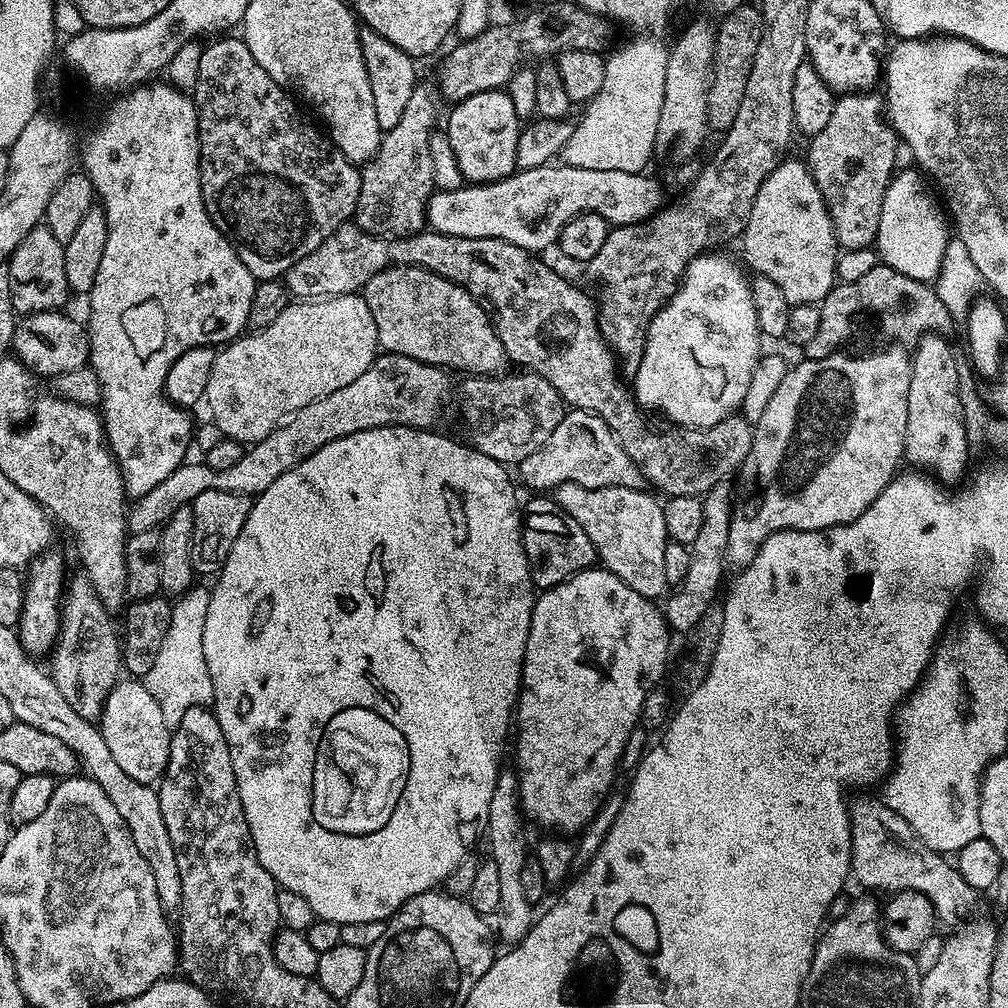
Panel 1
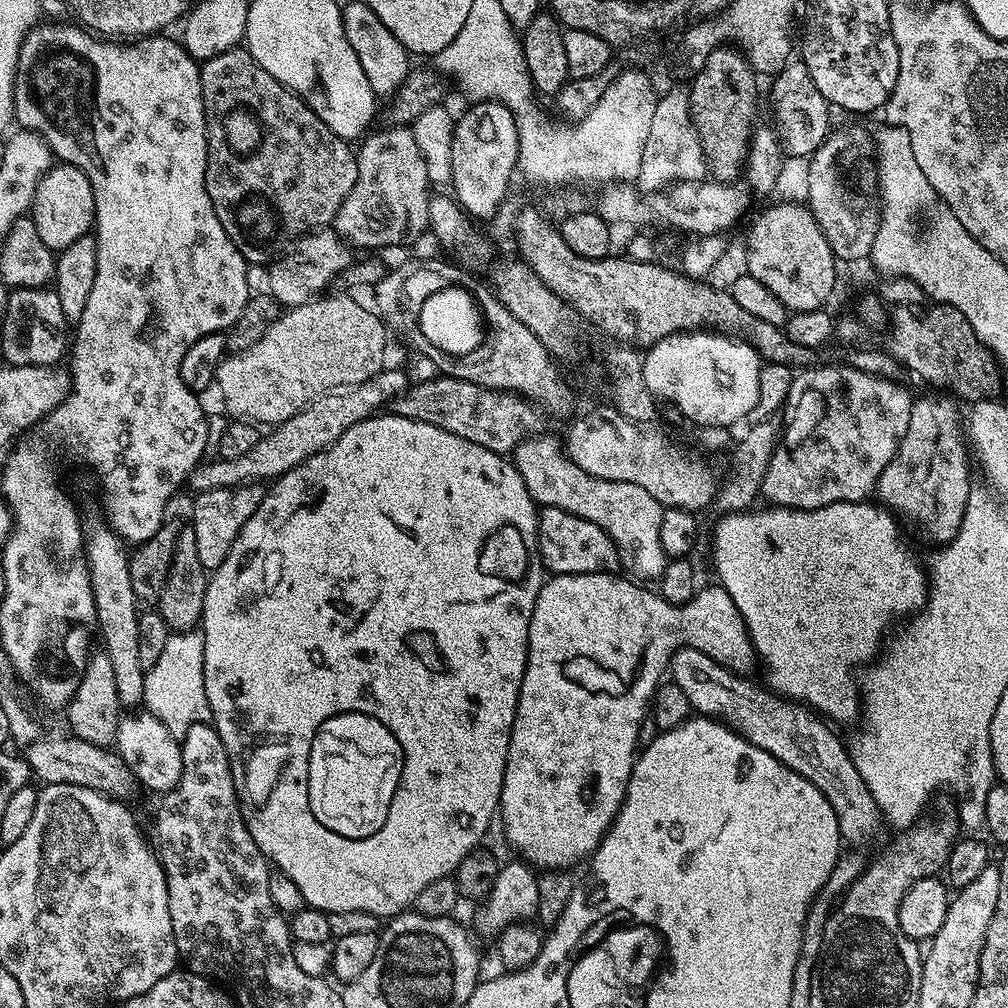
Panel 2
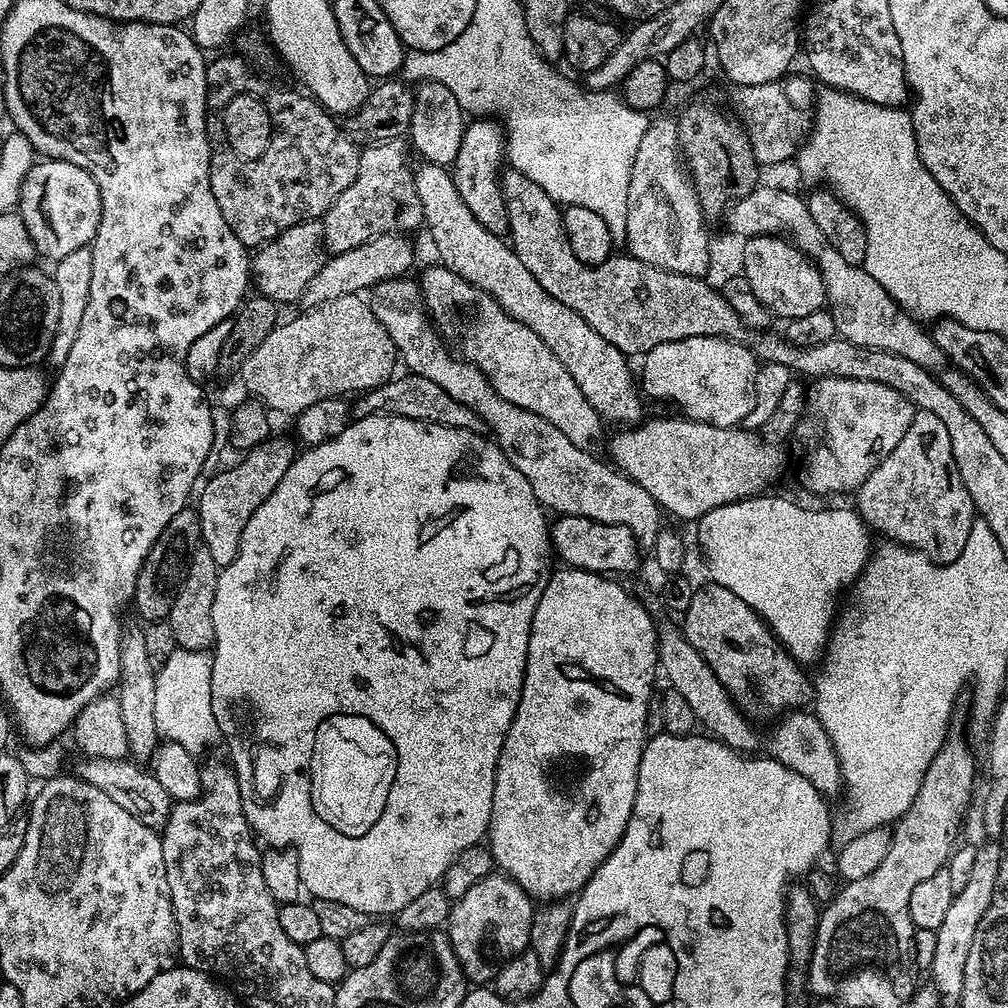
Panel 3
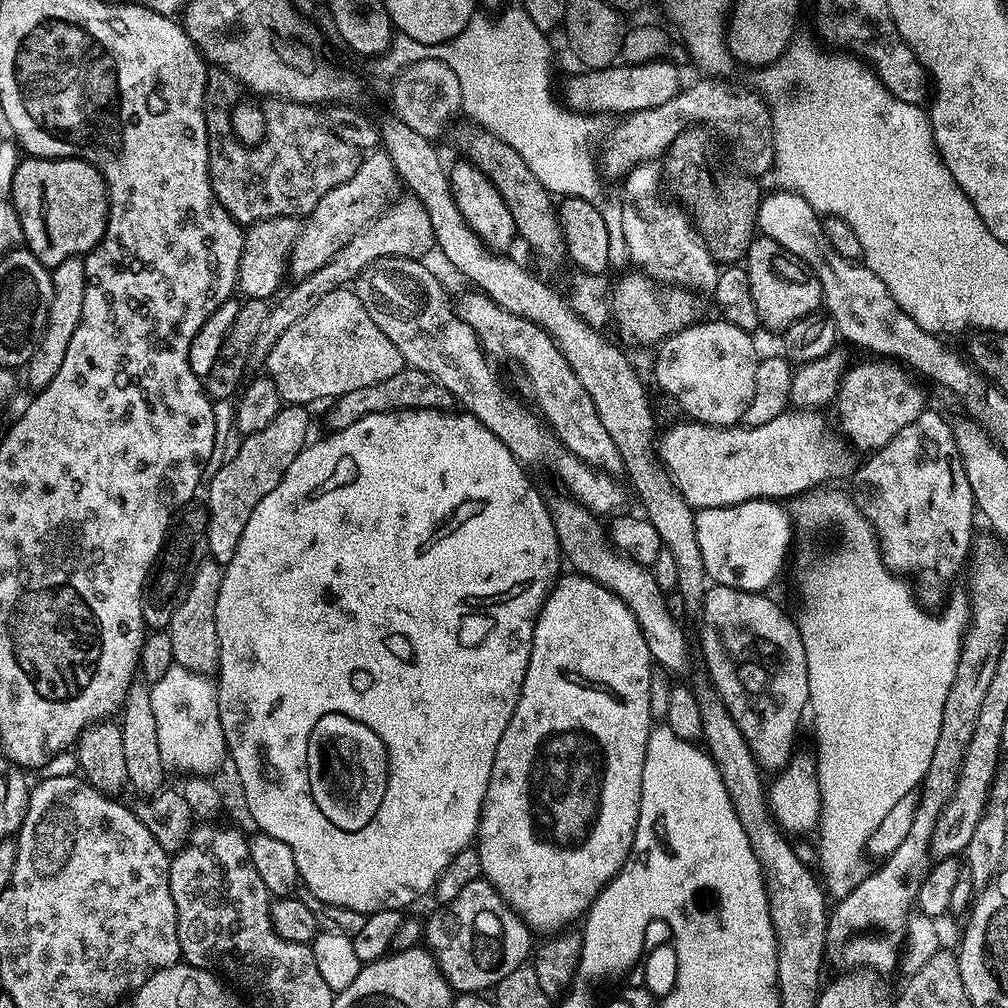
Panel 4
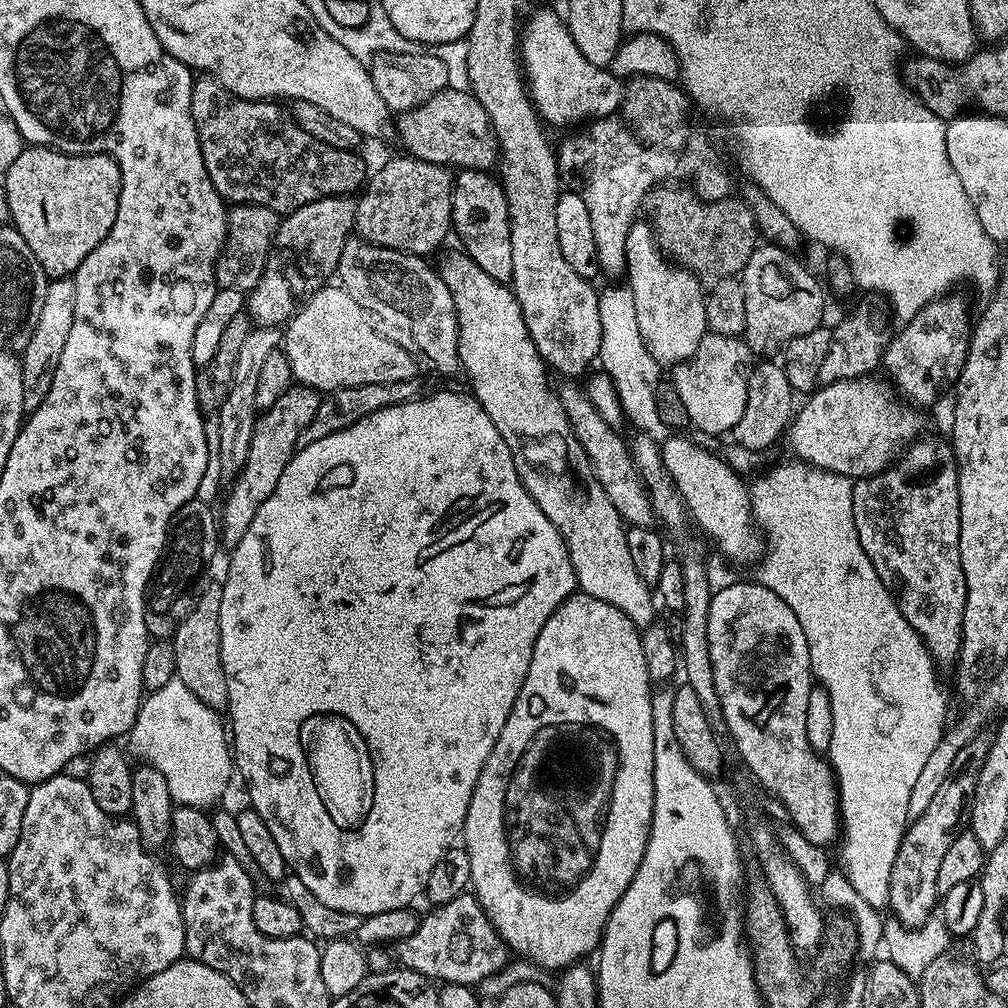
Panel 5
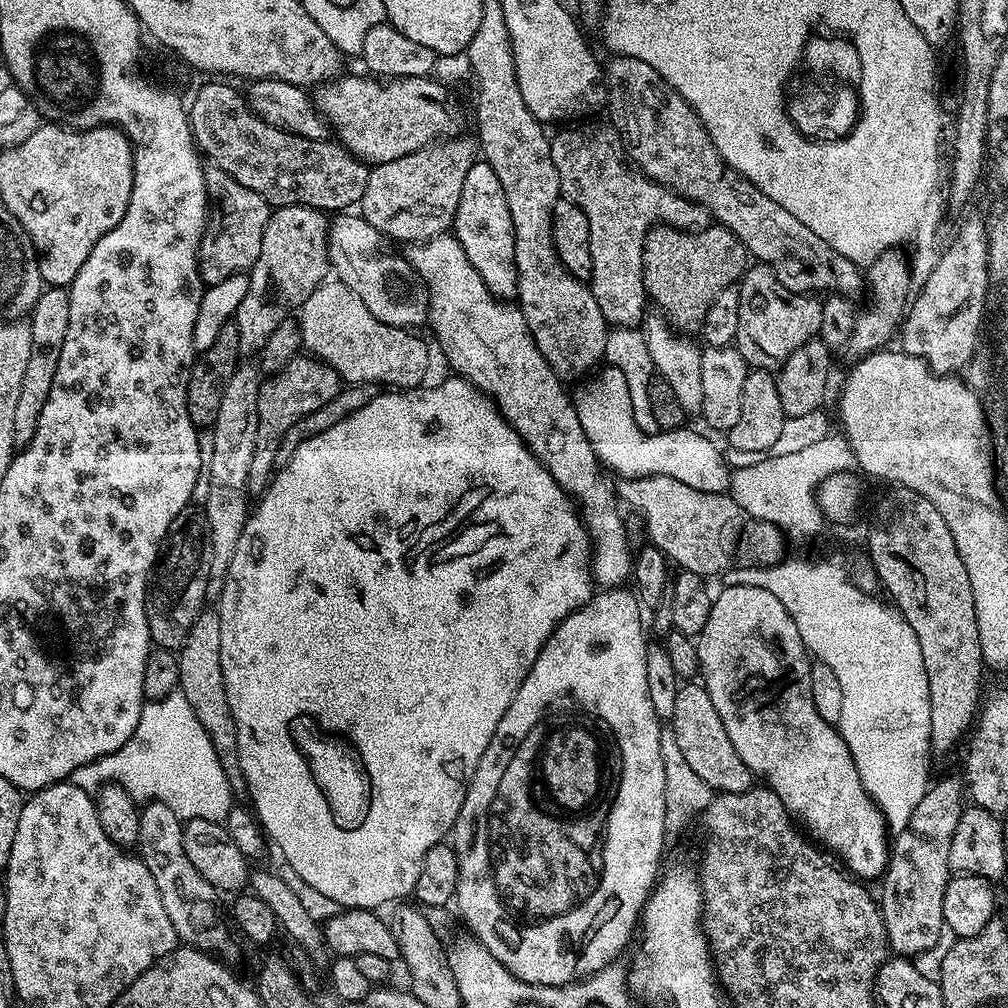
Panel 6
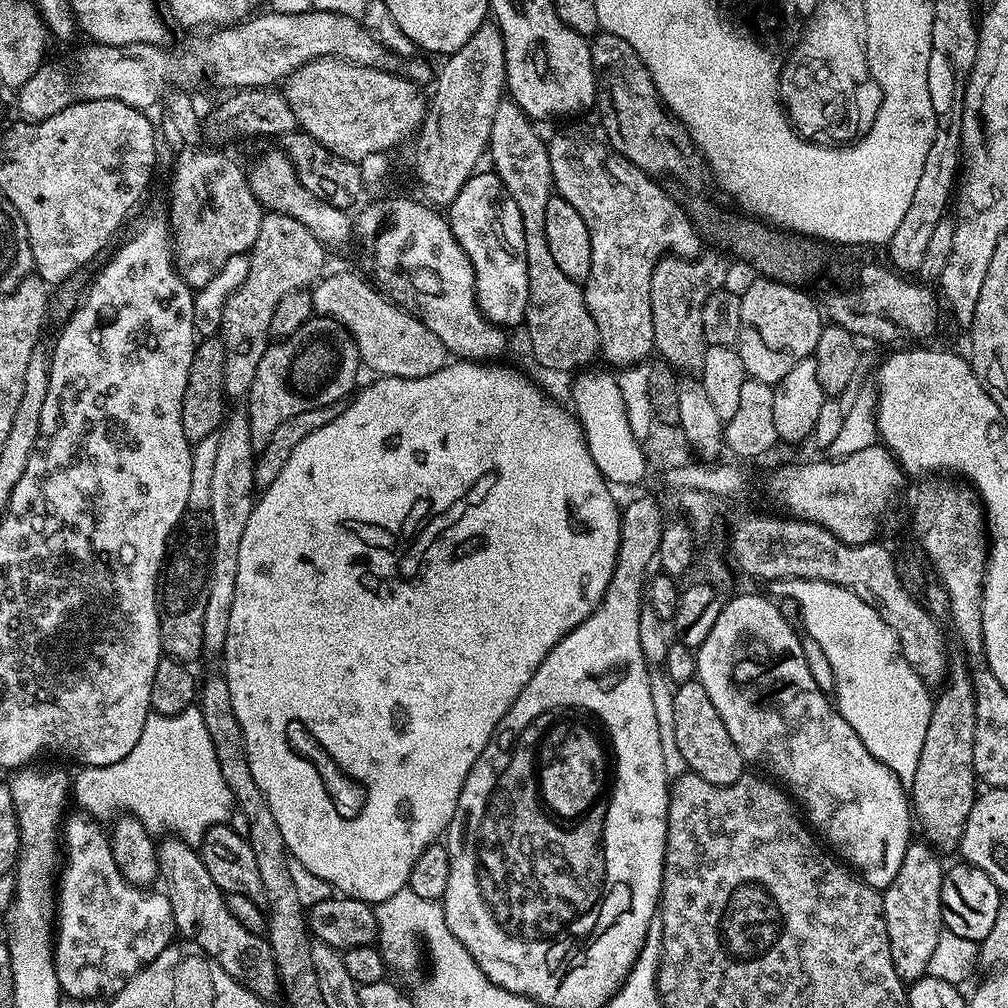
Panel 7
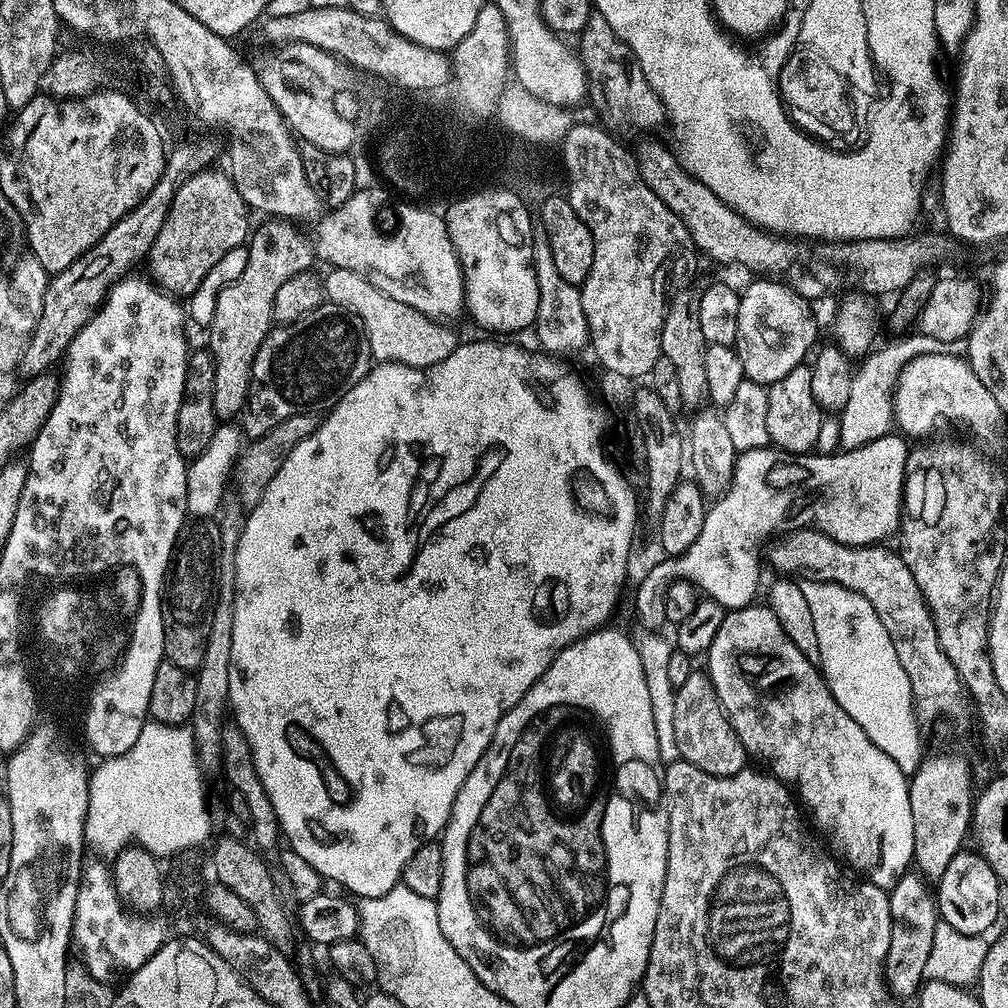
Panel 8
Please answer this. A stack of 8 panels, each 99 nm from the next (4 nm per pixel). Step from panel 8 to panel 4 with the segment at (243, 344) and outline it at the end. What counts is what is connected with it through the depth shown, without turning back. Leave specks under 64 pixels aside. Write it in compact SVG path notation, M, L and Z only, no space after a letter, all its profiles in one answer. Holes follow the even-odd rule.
M383 150L369 151L361 159L354 178L350 178L350 182L342 182L342 186L334 186L334 190L314 206L310 215L303 217L300 233L288 255L287 271L293 272L293 277L303 278L326 266L326 262L330 262L330 258L334 258L334 254L338 254L338 250L342 250L342 246L346 246L346 242L350 242L369 220L376 219L384 211L384 196L390 195L395 188L398 188L398 177L394 162L390 162Z

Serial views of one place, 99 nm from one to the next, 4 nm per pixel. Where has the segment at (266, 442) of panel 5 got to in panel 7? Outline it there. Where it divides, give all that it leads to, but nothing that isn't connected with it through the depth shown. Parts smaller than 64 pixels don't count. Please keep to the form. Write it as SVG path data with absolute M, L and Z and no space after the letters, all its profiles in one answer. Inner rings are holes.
M313 315L311 320L298 326L294 334L269 343L246 397L253 449L264 448L286 418L327 404L340 404L357 387L356 371L361 368L356 341L339 322L327 316Z

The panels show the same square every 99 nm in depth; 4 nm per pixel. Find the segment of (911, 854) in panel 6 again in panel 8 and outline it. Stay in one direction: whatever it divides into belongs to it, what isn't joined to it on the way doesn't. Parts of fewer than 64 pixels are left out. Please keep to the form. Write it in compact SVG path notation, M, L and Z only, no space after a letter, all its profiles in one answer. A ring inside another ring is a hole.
M915 871L905 872L903 878L888 892L890 902L890 950L886 950L884 982L893 997L912 996L919 993L925 983L924 971L933 945L938 909L933 893L927 888L923 876Z

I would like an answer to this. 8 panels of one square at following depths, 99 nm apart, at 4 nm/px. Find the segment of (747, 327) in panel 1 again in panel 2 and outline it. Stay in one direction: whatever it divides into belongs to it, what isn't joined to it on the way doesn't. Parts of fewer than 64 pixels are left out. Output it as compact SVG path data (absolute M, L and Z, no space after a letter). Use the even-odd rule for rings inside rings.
M697 330L662 338L643 353L644 381L653 397L673 400L676 408L700 428L728 428L743 421L758 402L758 374L762 367L755 348L743 338L733 338L715 330Z

